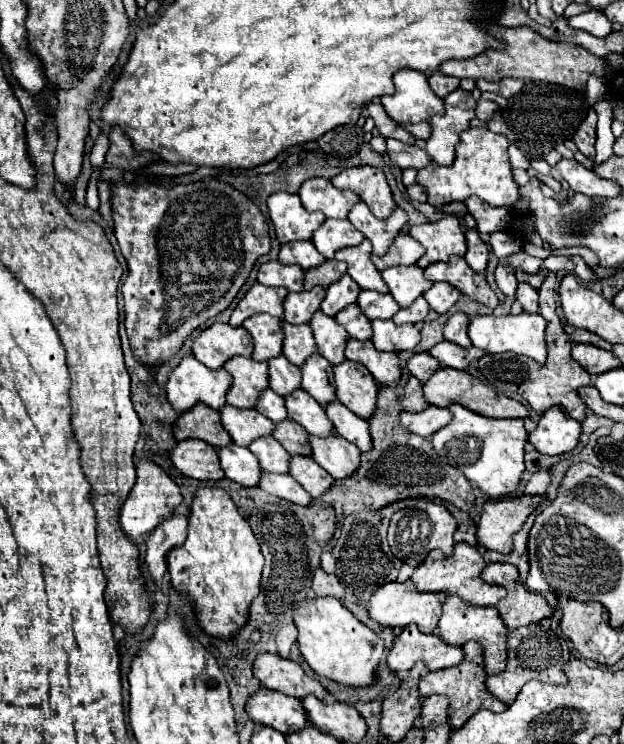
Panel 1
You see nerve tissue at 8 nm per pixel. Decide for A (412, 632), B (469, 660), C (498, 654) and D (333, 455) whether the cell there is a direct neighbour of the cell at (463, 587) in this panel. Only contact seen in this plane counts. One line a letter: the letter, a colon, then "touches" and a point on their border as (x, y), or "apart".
A: apart
B: apart
C: touches (469, 603)
D: apart

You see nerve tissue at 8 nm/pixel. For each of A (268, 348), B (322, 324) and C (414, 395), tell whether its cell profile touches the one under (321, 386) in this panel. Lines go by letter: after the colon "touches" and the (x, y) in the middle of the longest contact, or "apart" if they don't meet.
A: apart
B: touches (325, 358)
C: apart

